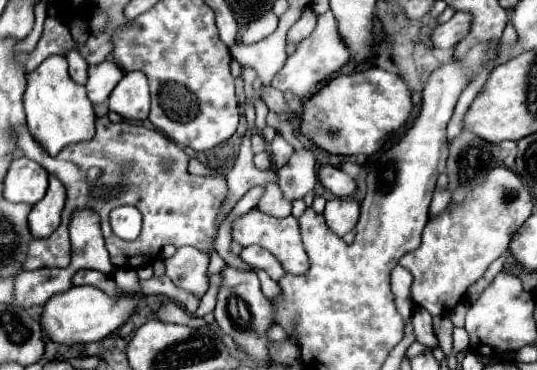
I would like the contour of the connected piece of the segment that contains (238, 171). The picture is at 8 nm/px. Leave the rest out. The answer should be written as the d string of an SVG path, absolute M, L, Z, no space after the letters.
M248 133L246 137L242 137L238 155L226 173L226 181L228 181L228 189L230 189L230 195L228 195L230 203L236 203L238 199L242 199L242 195L256 185L276 181L276 175L266 175L264 171L258 171L254 167L254 163L252 163L254 153L250 149L250 137L252 135L254 133Z

